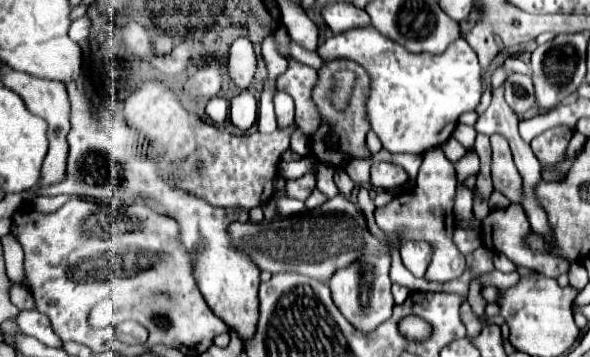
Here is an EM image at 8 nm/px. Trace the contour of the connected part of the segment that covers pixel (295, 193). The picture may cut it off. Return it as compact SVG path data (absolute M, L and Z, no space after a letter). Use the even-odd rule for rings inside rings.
M313 170L301 178L285 180L285 194L295 200L307 200L309 194L313 192L313 188L315 188L315 172Z

